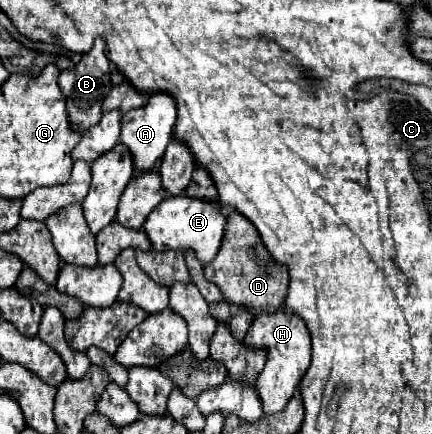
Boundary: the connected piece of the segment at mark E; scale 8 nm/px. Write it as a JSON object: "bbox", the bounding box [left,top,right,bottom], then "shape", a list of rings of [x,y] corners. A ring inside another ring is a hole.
{"bbox":[143,194,225,264],"shape":[[[179,194],[179,196],[167,196],[153,212],[151,216],[145,220],[143,228],[153,244],[153,248],[157,250],[163,250],[163,246],[167,248],[191,248],[197,252],[197,258],[201,260],[201,264],[207,264],[209,260],[213,260],[213,256],[217,254],[217,250],[221,248],[221,240],[223,240],[223,234],[225,234],[225,216],[221,212],[221,204],[219,200],[205,200],[205,198],[191,198],[191,196],[185,196],[185,194]]]}

